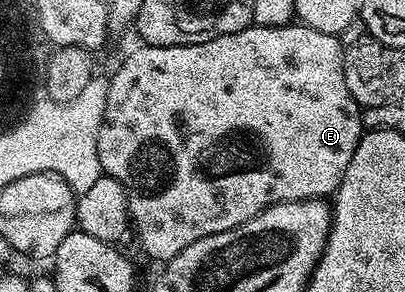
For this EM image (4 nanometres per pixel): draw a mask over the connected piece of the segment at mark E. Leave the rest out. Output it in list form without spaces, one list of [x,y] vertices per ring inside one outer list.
[[[291,21],[282,27],[251,25],[240,33],[228,33],[224,37],[187,47],[142,45],[139,48],[115,69],[114,76],[109,76],[108,101],[104,105],[104,117],[98,134],[98,152],[103,172],[124,185],[133,230],[138,230],[142,247],[152,258],[172,260],[188,249],[188,245],[228,229],[236,229],[273,203],[320,199],[333,196],[337,191],[344,177],[344,169],[348,169],[348,161],[352,161],[352,153],[356,153],[356,145],[364,134],[363,108],[353,99],[344,79],[344,43],[339,36],[320,33]]]

